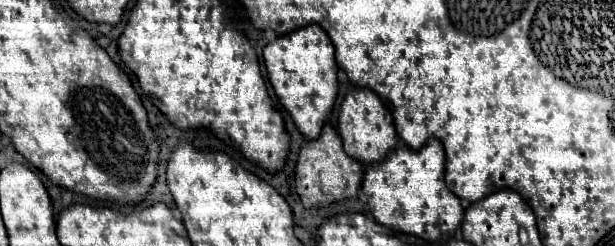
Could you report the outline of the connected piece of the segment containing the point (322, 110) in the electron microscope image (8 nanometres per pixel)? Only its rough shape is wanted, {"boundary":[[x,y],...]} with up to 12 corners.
{"boundary":[[304,25],[262,51],[296,127],[320,135],[336,101],[334,45]]}

